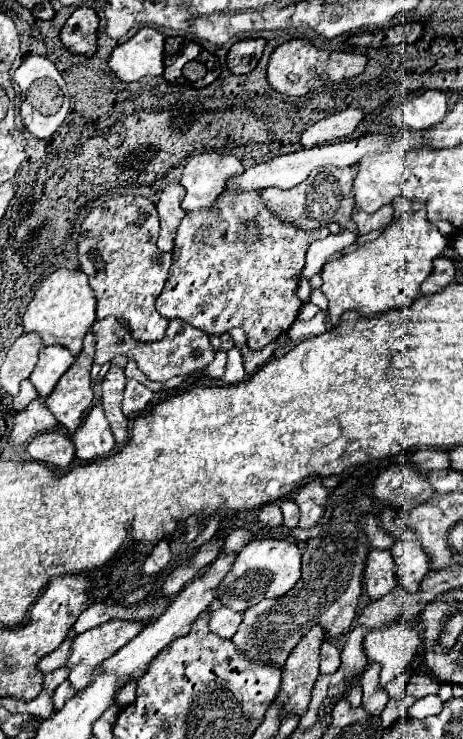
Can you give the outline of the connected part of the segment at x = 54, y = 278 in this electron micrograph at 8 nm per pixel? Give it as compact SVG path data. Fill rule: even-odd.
M59 268L49 278L41 282L41 286L35 292L35 298L31 300L25 316L23 316L23 328L25 332L39 332L45 346L61 344L71 350L73 356L81 352L81 344L85 334L91 330L95 316L95 294L87 282L87 274L81 270L67 270Z

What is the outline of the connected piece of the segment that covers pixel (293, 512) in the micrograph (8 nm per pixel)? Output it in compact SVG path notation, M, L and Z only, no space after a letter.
M281 500L281 510L283 510L283 526L295 528L299 524L299 506L293 500Z

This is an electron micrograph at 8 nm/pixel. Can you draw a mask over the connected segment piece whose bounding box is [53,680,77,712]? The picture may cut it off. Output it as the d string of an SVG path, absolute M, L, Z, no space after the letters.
M65 680L57 690L55 690L55 694L53 694L53 704L55 704L55 710L59 712L63 706L65 706L65 702L69 700L69 698L73 698L77 694L77 690L73 690L73 686L69 684L69 680Z

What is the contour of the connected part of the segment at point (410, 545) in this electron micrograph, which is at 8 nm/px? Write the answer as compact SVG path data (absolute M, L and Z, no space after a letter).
M399 540L393 546L393 554L397 562L397 584L401 584L407 592L417 592L421 576L431 570L427 552L417 540Z

